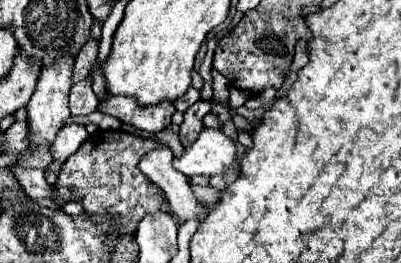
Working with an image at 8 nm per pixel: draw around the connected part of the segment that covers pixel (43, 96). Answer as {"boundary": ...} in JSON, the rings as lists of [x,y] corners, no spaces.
{"boundary":[[[62,57],[62,61],[54,61],[54,65],[48,65],[46,69],[42,69],[38,85],[34,89],[34,95],[30,99],[30,103],[26,105],[28,109],[28,125],[30,125],[30,137],[32,137],[32,155],[18,159],[18,165],[24,167],[36,167],[36,169],[46,169],[52,161],[50,155],[50,145],[58,133],[60,127],[64,127],[66,119],[70,117],[70,109],[68,109],[68,93],[72,87],[72,67],[74,67],[74,57]]]}

